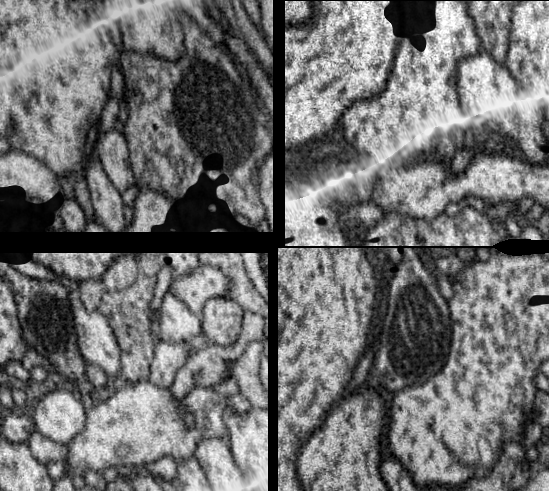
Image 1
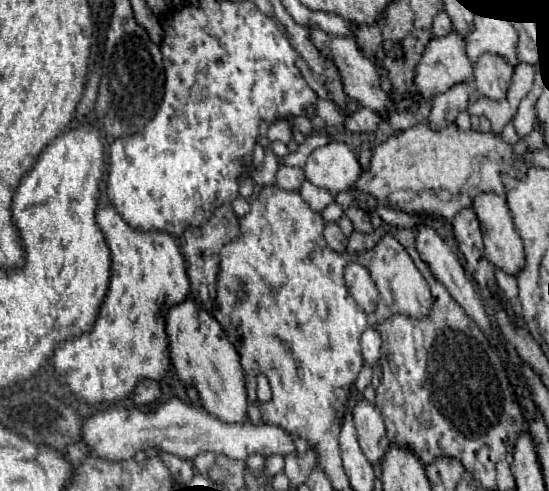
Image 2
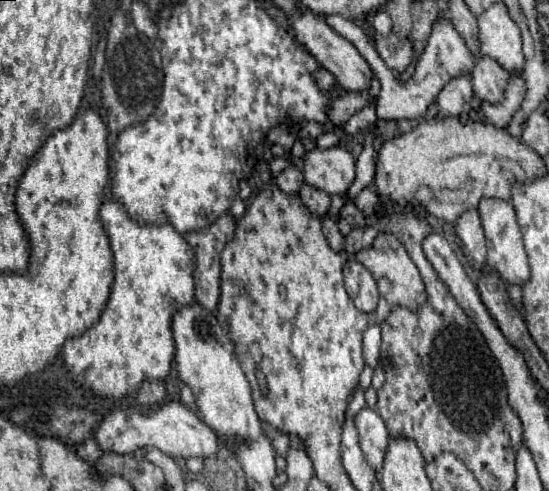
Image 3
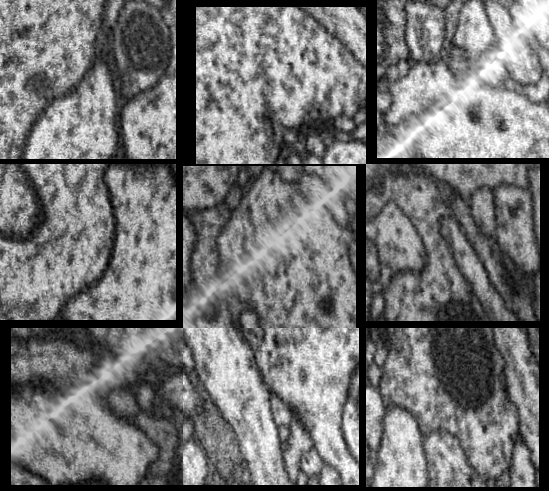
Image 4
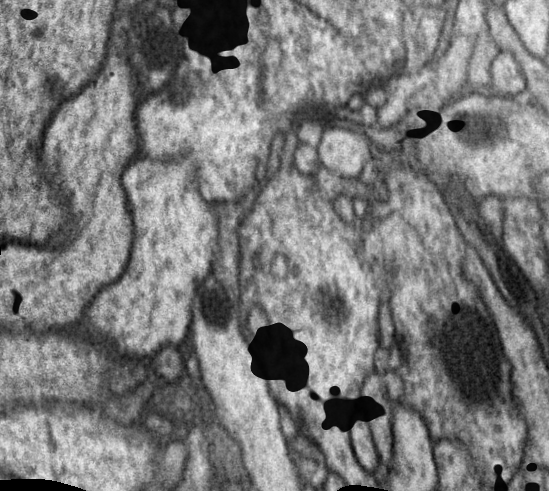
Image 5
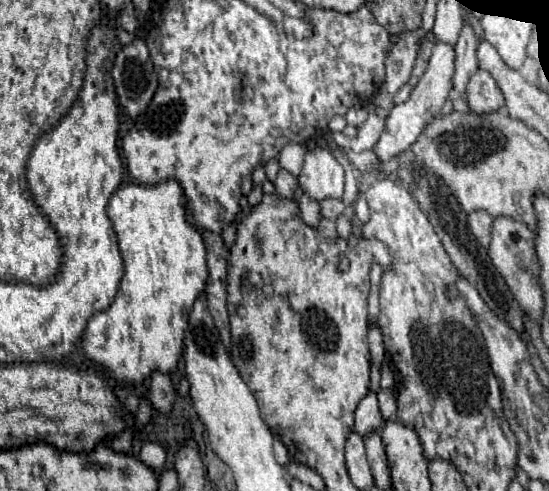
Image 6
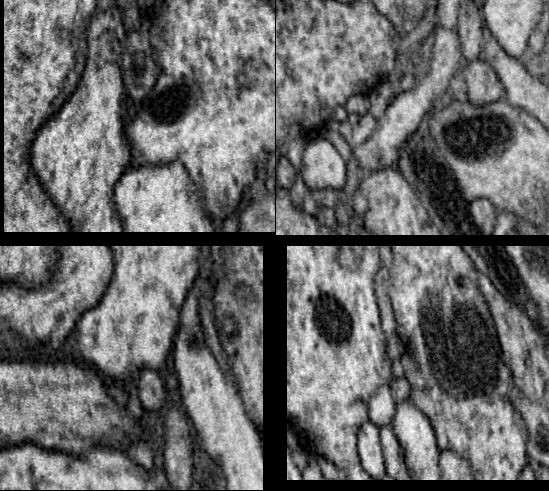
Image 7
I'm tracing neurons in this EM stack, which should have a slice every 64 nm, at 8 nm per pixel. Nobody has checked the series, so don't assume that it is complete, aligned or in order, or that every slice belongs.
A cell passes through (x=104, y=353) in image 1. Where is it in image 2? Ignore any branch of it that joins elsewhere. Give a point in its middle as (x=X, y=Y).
(x=362, y=82)

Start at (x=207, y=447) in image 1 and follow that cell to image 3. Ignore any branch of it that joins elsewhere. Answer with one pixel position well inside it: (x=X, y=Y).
(x=505, y=253)

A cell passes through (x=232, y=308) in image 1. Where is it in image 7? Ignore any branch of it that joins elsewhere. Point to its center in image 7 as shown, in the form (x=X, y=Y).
(x=484, y=88)

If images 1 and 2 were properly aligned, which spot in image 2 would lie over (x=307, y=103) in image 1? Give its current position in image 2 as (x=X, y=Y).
(x=10, y=343)

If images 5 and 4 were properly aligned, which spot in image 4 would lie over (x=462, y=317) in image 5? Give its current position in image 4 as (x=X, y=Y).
(x=455, y=310)

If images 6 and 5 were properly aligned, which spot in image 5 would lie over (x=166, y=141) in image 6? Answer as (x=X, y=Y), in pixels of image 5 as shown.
(x=185, y=113)

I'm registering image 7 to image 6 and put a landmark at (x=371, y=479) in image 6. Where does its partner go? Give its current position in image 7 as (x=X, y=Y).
(x=383, y=467)

